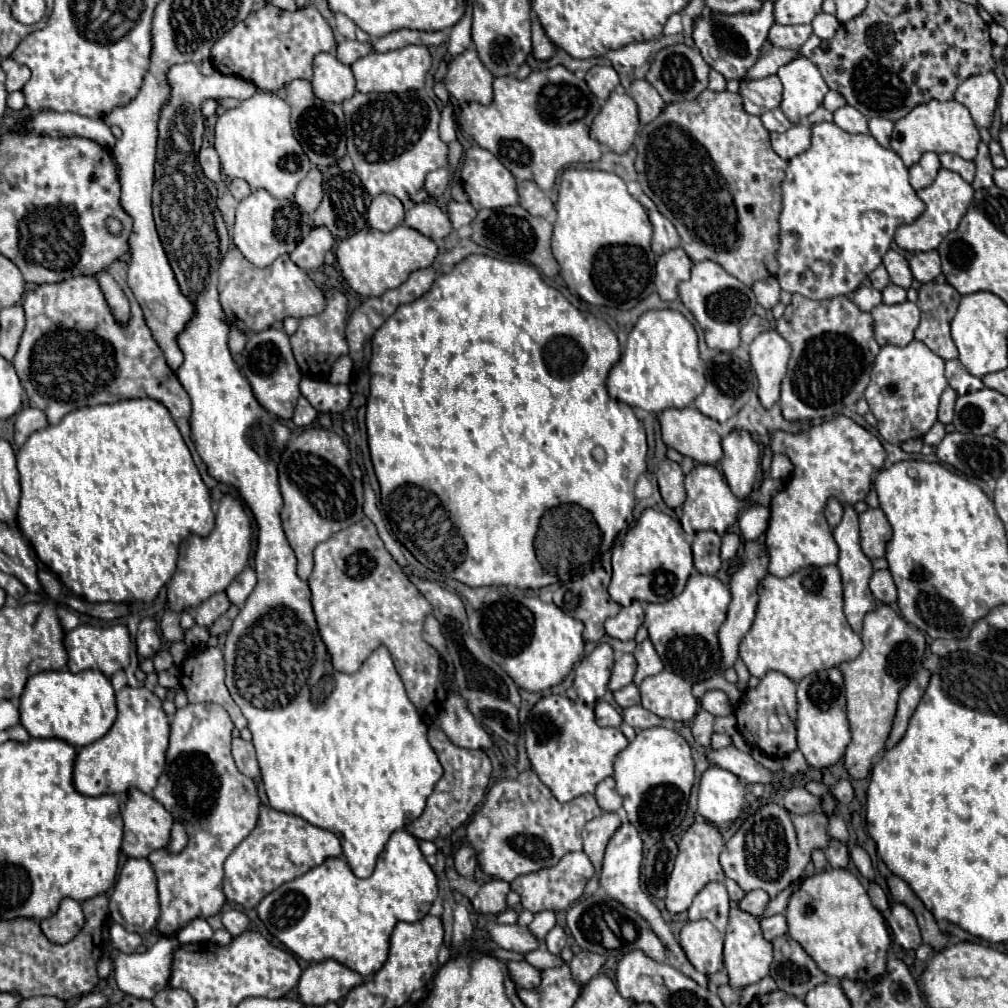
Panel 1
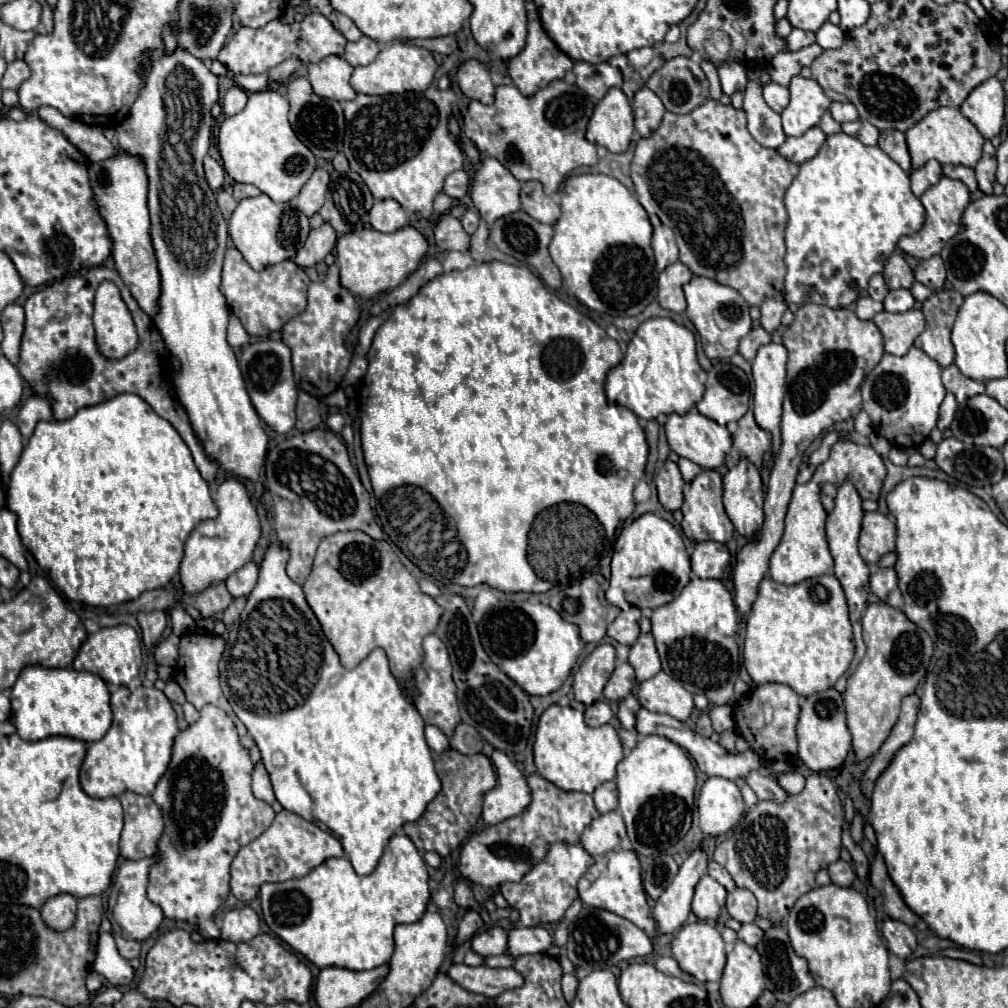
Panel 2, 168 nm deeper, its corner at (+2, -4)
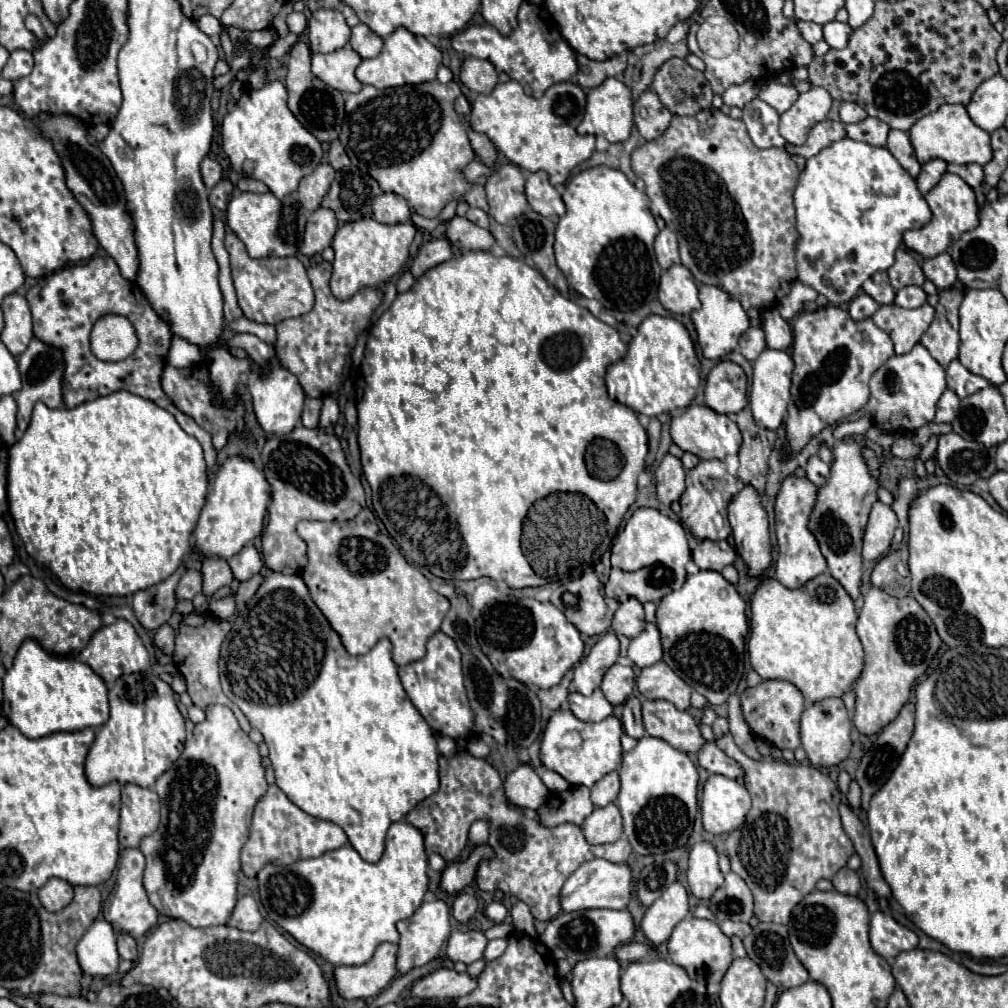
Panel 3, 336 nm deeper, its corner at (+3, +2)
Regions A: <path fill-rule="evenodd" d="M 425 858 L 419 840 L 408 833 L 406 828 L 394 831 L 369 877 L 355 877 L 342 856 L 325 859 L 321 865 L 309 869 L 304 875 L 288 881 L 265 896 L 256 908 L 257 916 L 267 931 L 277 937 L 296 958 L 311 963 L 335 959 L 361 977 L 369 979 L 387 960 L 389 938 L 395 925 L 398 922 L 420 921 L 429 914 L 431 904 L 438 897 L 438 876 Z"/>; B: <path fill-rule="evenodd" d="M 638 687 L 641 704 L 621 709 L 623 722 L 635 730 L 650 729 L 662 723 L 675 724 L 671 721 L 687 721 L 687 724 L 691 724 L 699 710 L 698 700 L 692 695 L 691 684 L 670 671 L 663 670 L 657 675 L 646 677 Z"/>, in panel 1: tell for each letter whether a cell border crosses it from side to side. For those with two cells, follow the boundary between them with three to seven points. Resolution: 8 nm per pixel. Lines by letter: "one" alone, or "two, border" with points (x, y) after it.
A: one
B: two, border (640, 705), (653, 712), (663, 722)

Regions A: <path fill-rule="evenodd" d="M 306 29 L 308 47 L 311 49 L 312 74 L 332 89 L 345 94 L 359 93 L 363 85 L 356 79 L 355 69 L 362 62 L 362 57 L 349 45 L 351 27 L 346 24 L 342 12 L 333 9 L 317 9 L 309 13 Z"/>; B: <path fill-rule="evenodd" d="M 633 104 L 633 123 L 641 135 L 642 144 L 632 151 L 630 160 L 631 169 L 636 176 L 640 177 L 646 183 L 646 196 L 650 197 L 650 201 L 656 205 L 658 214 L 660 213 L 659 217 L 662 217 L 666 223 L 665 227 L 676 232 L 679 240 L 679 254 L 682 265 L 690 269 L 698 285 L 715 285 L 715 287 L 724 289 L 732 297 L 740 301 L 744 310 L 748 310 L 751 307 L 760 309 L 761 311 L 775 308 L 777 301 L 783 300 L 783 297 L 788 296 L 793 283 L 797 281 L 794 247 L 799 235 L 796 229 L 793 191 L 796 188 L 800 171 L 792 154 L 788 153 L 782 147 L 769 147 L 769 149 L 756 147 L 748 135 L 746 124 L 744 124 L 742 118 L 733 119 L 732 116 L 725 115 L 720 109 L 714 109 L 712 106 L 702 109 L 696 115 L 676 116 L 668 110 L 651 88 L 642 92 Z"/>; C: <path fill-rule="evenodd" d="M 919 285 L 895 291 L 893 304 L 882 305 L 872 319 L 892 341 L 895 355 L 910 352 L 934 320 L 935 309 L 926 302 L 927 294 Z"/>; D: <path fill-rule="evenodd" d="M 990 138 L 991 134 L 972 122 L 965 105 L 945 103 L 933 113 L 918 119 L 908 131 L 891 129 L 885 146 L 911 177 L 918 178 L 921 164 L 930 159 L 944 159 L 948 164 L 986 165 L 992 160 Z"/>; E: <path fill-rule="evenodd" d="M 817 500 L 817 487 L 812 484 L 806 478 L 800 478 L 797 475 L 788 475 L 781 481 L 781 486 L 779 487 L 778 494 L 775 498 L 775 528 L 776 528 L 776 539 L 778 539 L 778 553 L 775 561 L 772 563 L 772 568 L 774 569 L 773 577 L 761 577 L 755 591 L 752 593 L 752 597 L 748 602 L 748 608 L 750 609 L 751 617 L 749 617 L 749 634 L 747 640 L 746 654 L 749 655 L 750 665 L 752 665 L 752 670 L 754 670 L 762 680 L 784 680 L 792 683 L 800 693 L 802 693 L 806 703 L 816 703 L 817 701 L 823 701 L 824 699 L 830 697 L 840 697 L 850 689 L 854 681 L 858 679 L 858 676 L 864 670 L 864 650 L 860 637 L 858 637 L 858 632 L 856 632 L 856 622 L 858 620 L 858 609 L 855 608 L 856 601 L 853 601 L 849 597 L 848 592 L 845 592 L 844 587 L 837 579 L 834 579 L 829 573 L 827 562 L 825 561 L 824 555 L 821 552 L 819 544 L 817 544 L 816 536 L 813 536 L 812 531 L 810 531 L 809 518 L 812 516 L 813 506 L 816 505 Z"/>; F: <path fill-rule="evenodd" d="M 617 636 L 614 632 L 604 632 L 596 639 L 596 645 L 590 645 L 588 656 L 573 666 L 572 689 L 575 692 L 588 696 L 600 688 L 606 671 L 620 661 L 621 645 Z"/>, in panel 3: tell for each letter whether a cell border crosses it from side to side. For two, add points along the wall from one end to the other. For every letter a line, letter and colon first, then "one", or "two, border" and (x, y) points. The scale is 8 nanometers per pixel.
A: two, border (348, 44), (327, 53), (313, 52), (311, 54)
B: two, border (673, 114), (669, 124), (660, 134), (650, 140), (642, 141)
C: two, border (926, 303), (915, 308), (905, 308), (895, 303), (893, 304)
D: two, border (907, 131), (913, 153), (921, 163)
E: two, border (828, 572), (817, 574), (795, 588), (790, 588), (773, 577)
F: one

